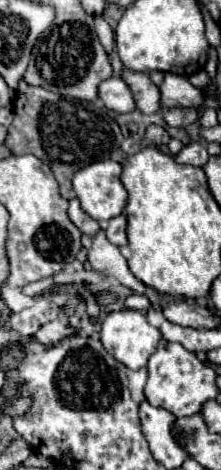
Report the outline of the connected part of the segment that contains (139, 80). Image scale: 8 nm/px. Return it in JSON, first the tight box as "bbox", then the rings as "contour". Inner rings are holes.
{"bbox":[122,67,160,113],"contour":[[[124,67],[122,79],[134,95],[136,109],[140,109],[142,113],[158,113],[160,111],[160,89],[150,81],[150,75],[130,71],[128,67]]]}

